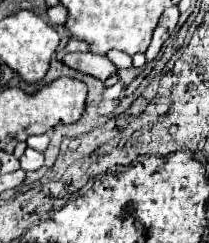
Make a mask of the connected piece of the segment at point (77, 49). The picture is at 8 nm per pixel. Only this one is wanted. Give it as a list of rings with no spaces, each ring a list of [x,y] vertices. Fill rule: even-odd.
[[[70,39],[70,41],[68,41],[68,45],[66,45],[62,51],[58,51],[58,53],[56,53],[56,57],[58,57],[58,59],[62,59],[66,53],[82,53],[82,51],[88,51],[88,49],[90,49],[90,47],[88,47],[84,41]]]

